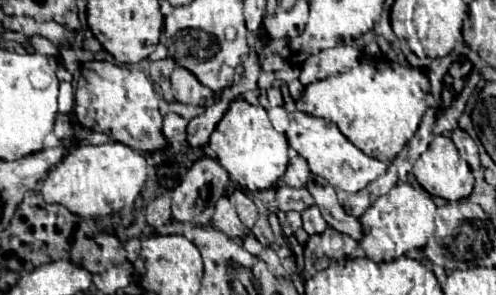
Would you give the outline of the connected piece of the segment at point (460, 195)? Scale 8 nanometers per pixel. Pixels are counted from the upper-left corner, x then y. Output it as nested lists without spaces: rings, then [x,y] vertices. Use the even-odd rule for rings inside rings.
[[[448,135],[432,137],[428,151],[424,151],[414,163],[414,175],[416,175],[418,183],[424,187],[424,191],[428,191],[430,195],[442,197],[446,201],[466,199],[472,193],[472,187],[474,187],[472,171],[468,169],[466,161],[458,155],[458,151],[456,151],[456,147],[454,147],[454,143],[450,141]]]

